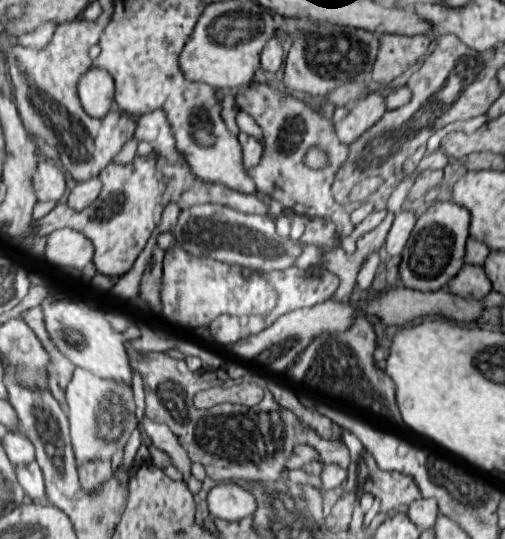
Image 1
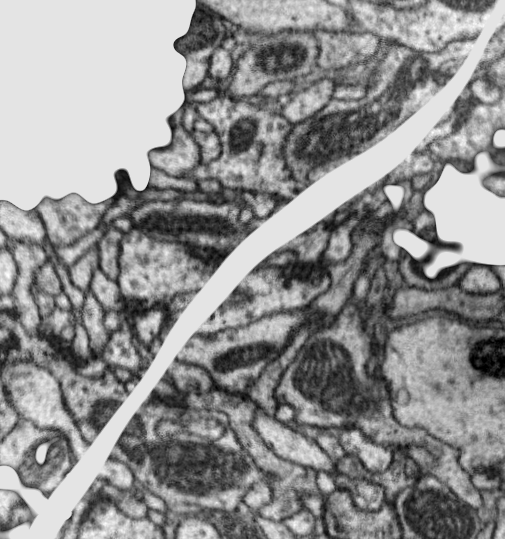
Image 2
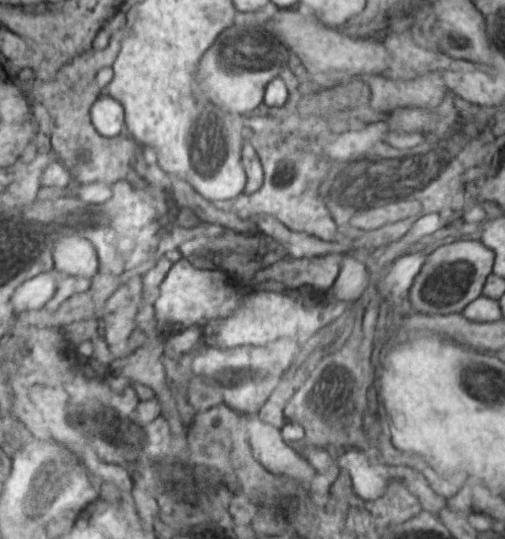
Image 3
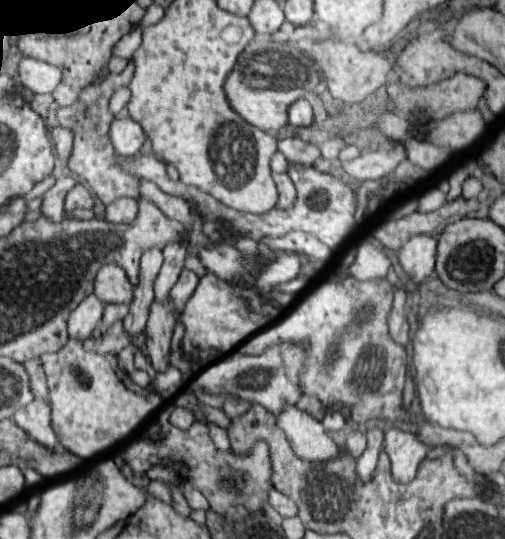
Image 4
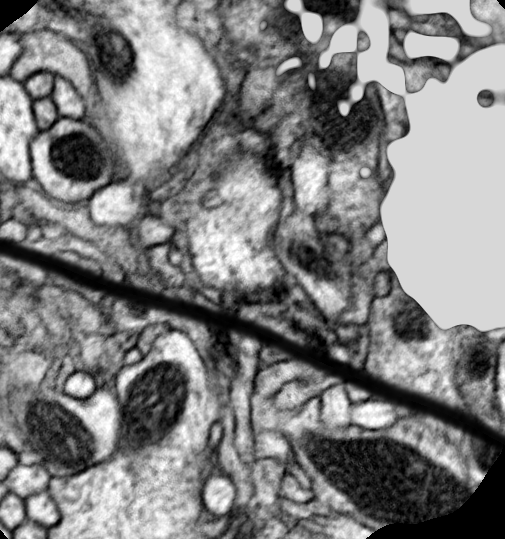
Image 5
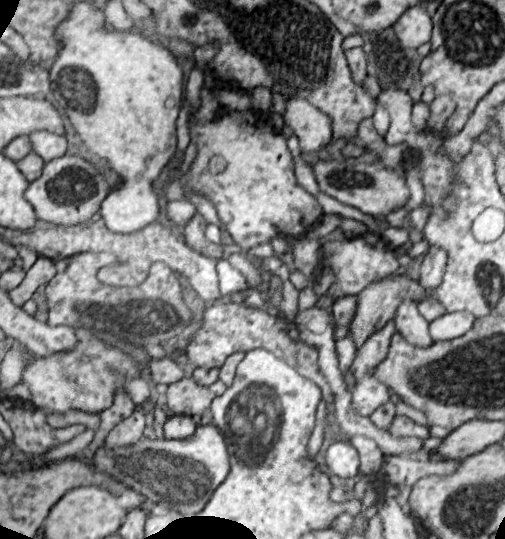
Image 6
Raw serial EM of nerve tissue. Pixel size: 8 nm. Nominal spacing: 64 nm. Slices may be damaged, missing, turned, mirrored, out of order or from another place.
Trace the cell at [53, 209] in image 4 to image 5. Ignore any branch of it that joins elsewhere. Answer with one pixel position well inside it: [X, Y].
[294, 510]

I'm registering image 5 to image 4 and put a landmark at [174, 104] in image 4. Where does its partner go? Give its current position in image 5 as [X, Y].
[164, 483]

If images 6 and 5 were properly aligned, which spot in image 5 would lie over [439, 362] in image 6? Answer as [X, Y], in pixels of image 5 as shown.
[344, 444]

